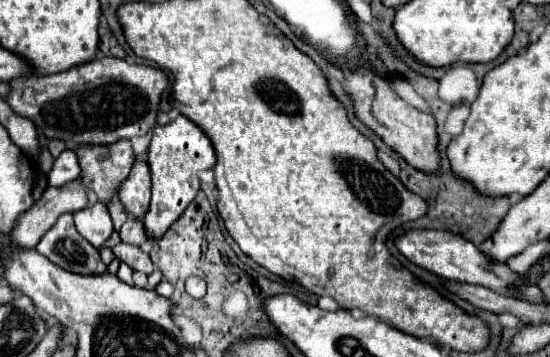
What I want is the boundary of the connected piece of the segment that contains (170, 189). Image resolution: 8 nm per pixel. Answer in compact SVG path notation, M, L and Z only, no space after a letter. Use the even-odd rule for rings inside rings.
M179 115L175 121L167 125L153 127L147 157L153 179L153 193L151 205L143 221L147 235L153 241L159 241L199 193L199 171L211 169L215 165L215 149L199 125L195 125L185 115Z

